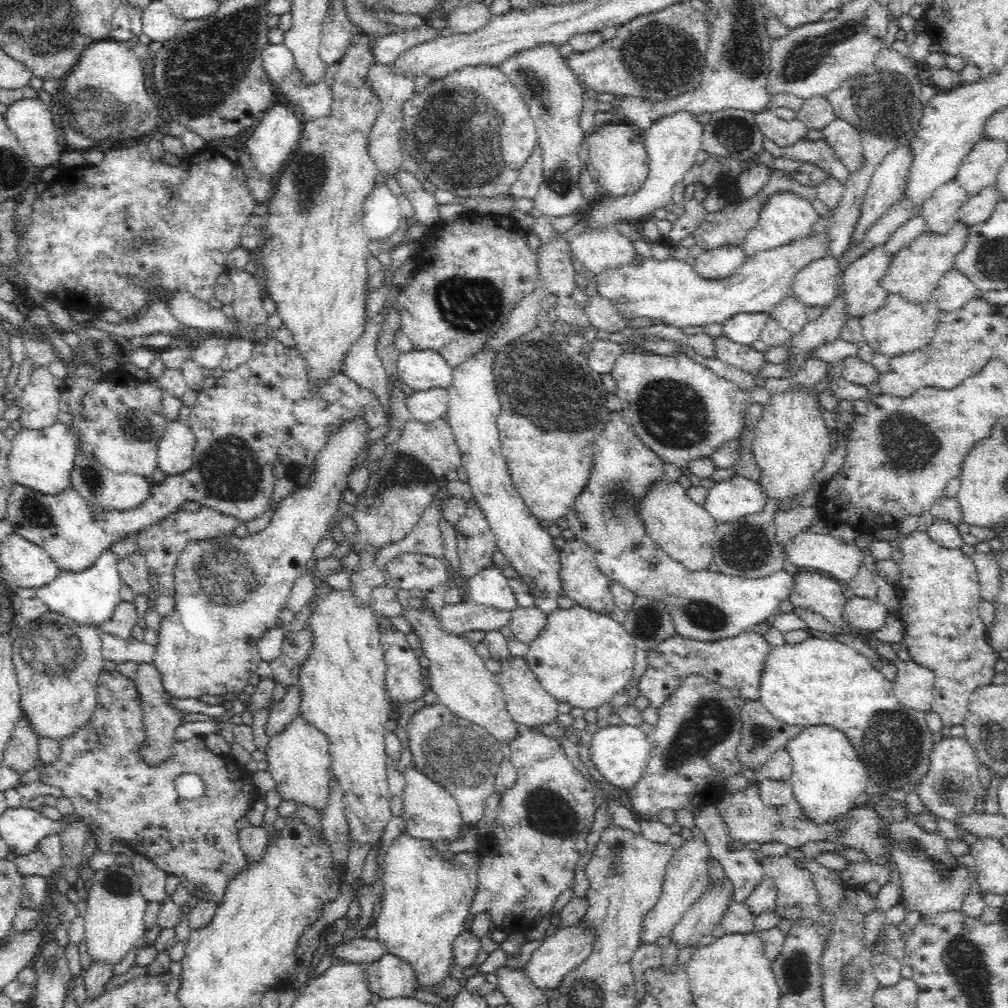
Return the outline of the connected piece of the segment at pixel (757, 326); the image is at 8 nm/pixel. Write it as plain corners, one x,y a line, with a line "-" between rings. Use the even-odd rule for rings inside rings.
741,312
721,322
723,334
732,342
751,346
760,339
763,326
768,320
767,313

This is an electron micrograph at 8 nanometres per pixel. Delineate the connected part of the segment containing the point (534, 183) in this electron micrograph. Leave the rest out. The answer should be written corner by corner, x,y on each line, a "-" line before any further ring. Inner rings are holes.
540,142
532,149
531,155
519,170
516,182
510,187
508,194
516,198
533,199
543,181
542,145

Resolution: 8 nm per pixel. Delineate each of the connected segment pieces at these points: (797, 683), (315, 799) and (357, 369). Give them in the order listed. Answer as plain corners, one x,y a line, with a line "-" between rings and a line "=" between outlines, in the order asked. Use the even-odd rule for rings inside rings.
809,636
799,643
772,646
765,654
759,672
758,701
784,724
803,727
828,725
842,729
853,741
854,747
858,748
866,765
874,770
870,770
872,783
892,780
896,788
907,788
910,782
918,782
926,772
928,755
934,744
923,713
902,704
896,698
891,682
872,666
868,658
854,650
854,646
=
296,711
282,732
270,740
267,754
267,770
276,779
276,787
282,798
296,800
298,805
308,804
319,810
327,797
326,771
330,769
327,748
328,742
321,730
306,719
302,711
=
376,319
365,324
363,333
353,340
343,352
339,364
346,376
349,376
362,388
372,389
382,402
386,413
391,403
387,390
387,377
382,361
376,353
376,344
380,321

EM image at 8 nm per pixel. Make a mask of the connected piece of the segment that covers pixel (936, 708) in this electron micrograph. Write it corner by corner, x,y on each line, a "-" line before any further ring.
917,529
912,534
899,537
898,548
902,554
898,563
900,576
893,581
893,585
896,592
894,597
898,598
898,617
906,624
900,646
909,652
912,660
935,674
931,710
940,716
944,728
960,732
968,716
970,694
1000,679
994,671
998,655
985,643
983,637
985,626
978,615
981,597
974,565
970,557
960,549
949,549
936,544
924,529

